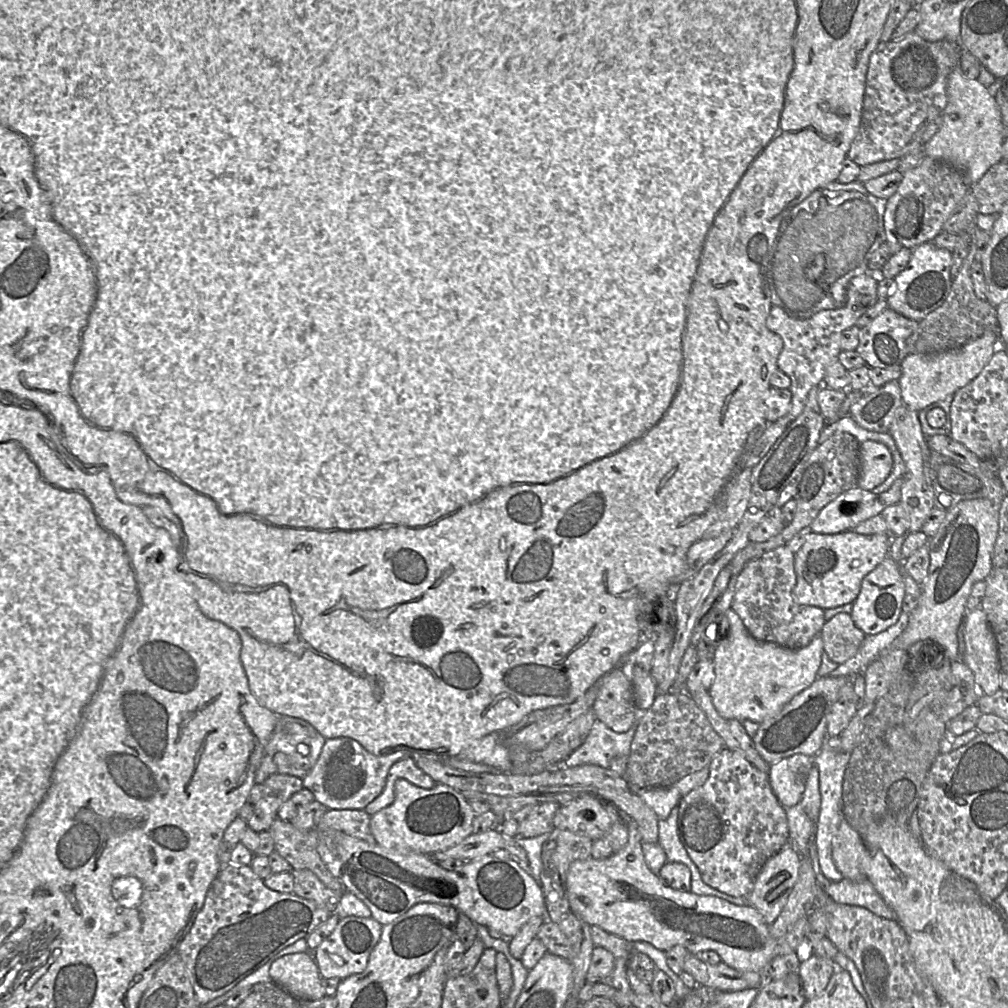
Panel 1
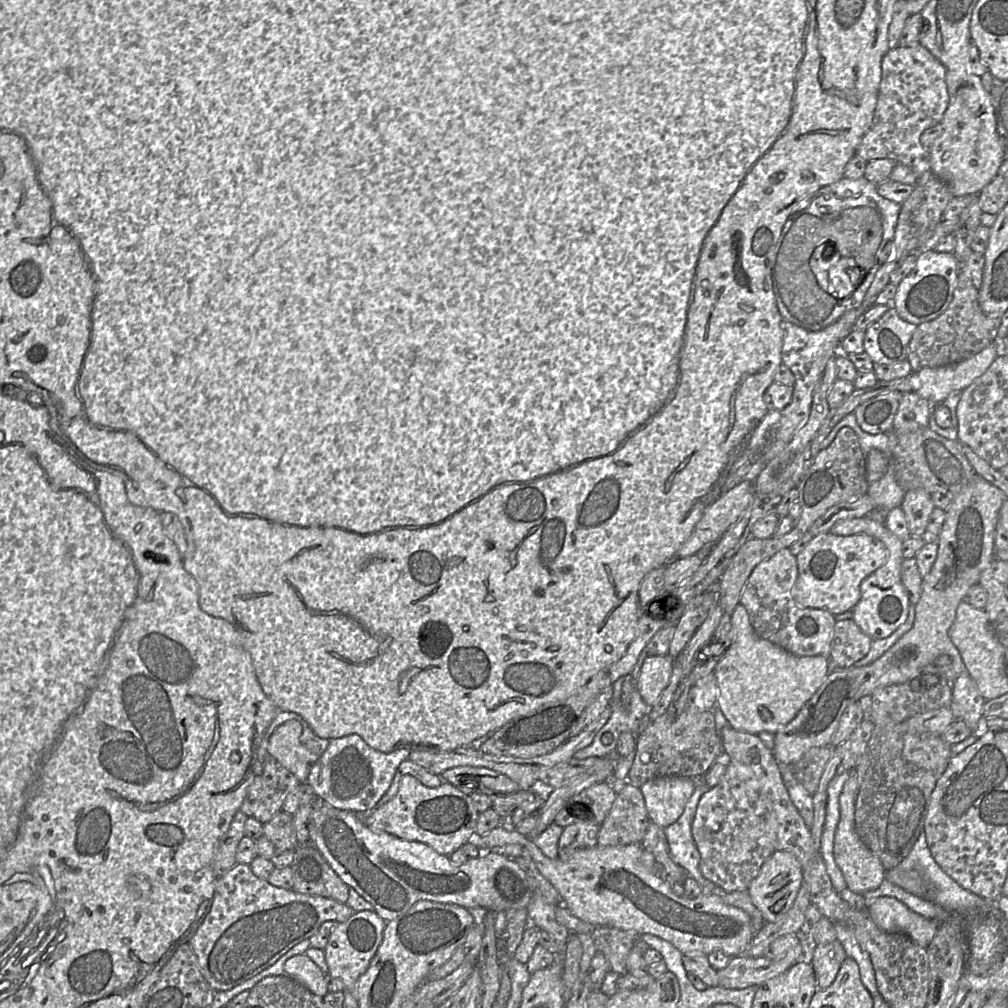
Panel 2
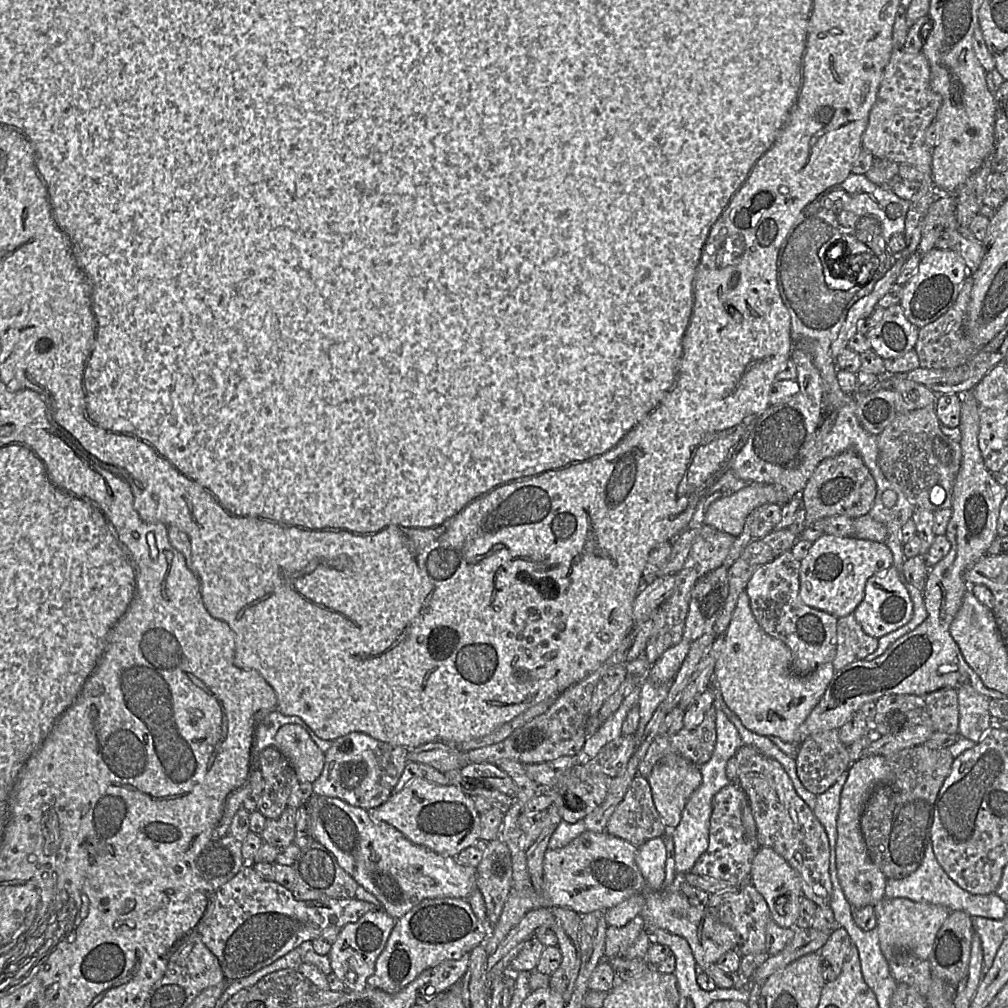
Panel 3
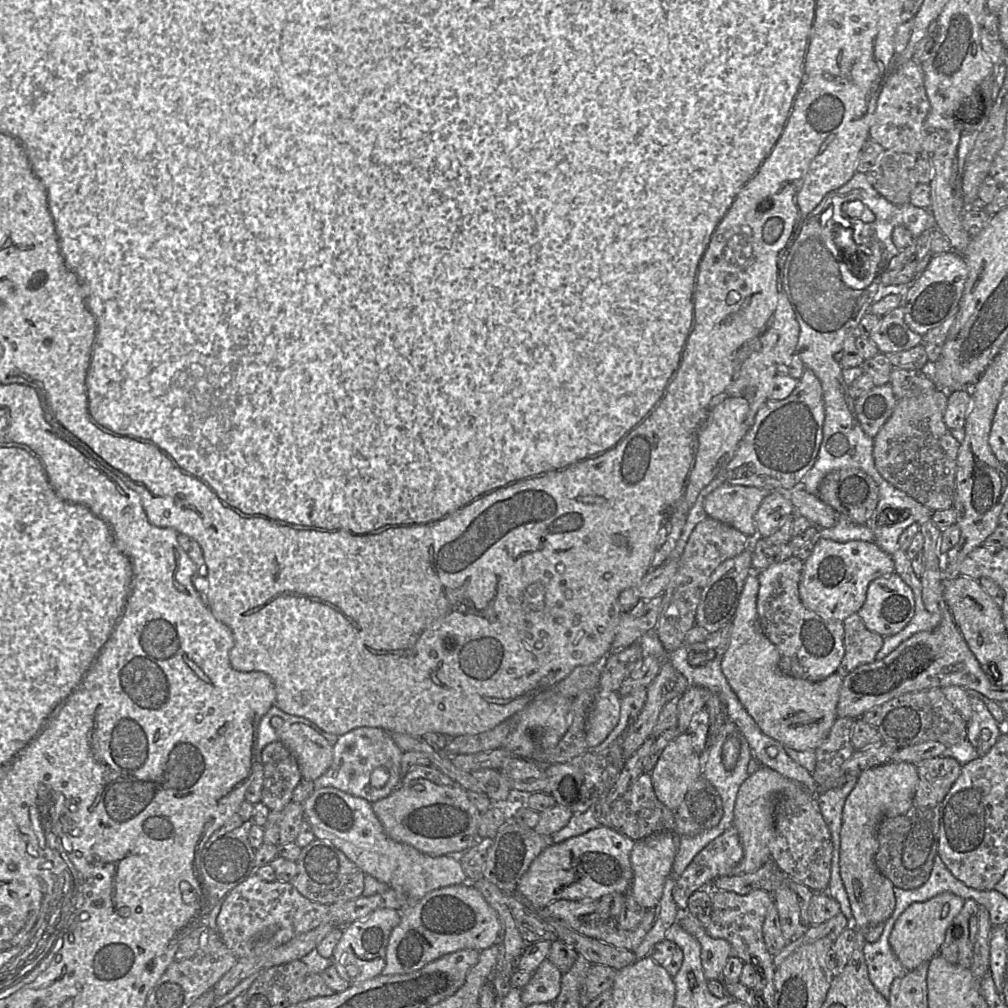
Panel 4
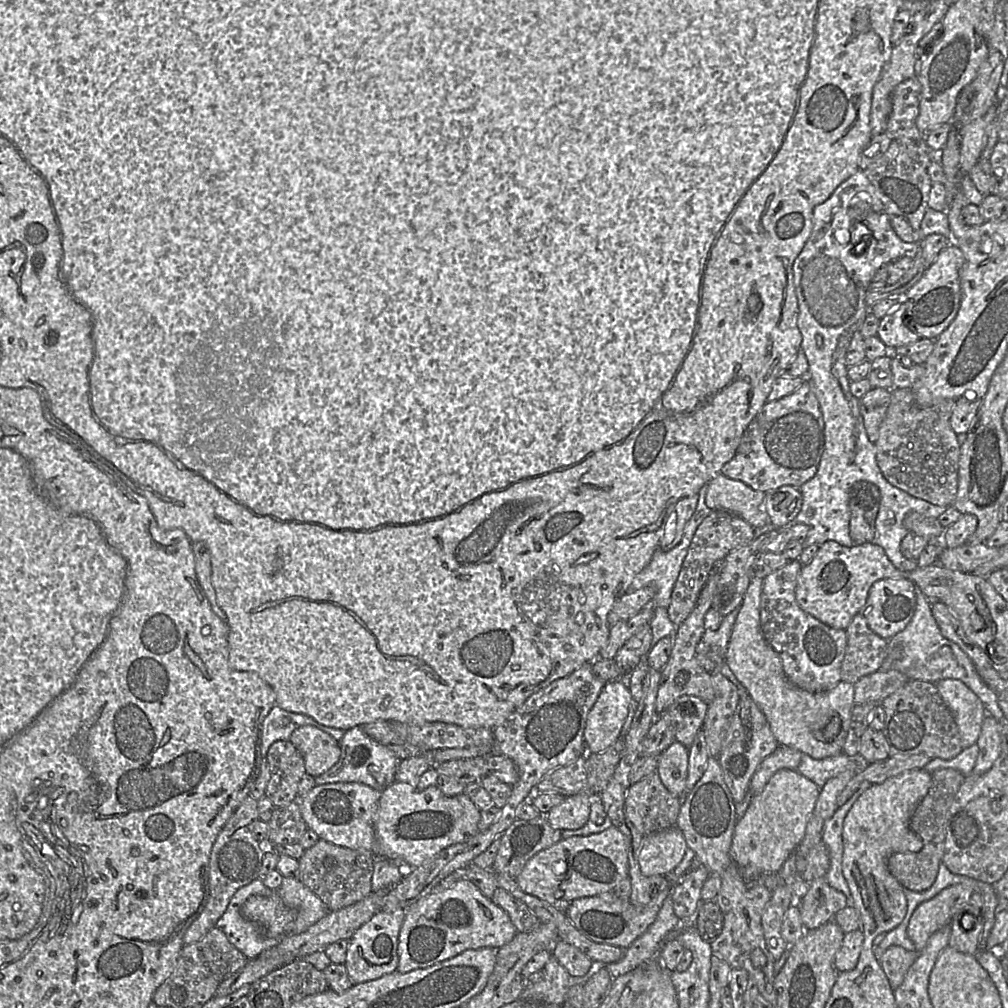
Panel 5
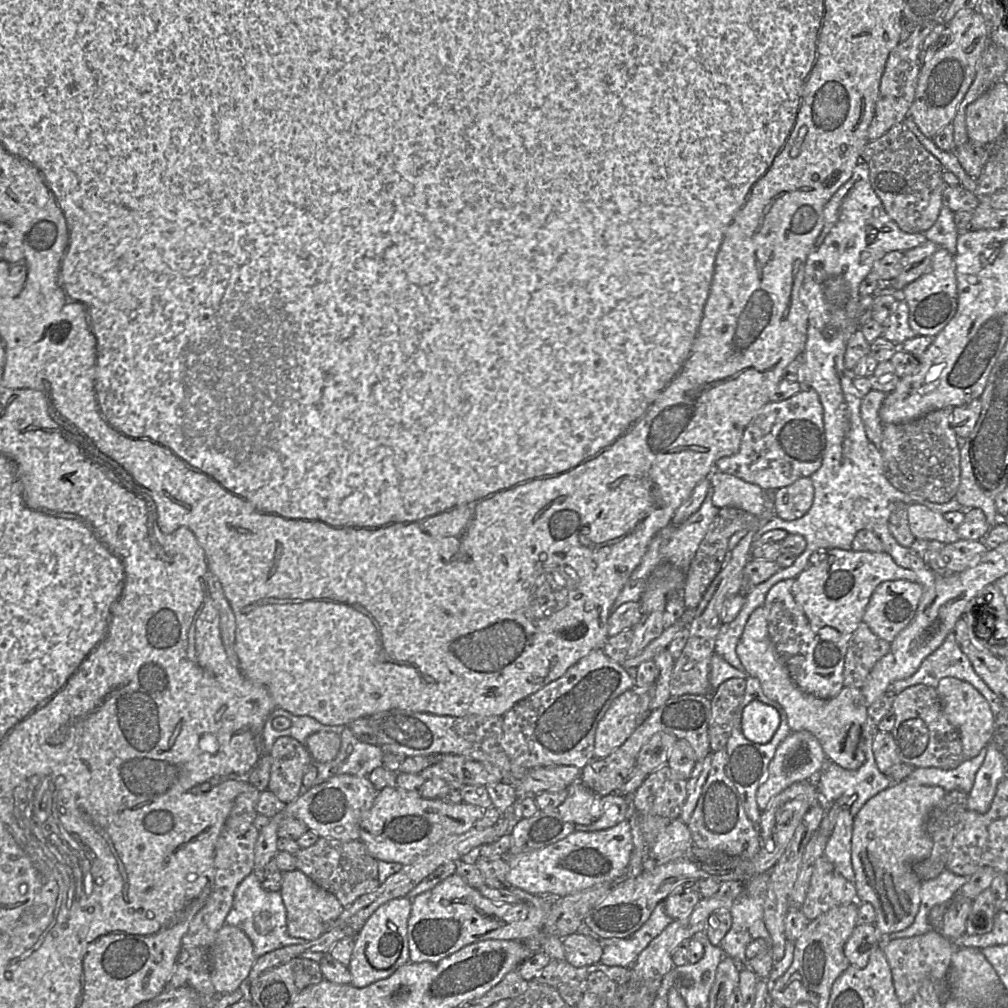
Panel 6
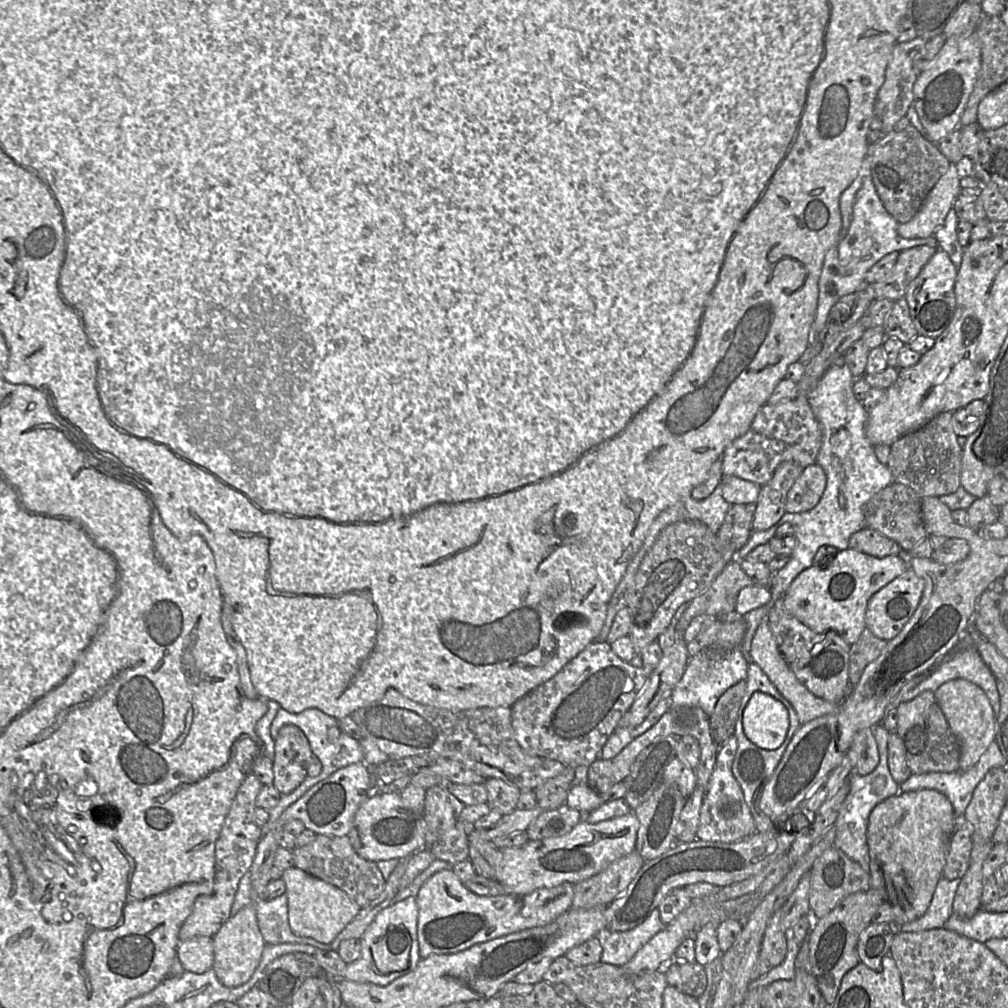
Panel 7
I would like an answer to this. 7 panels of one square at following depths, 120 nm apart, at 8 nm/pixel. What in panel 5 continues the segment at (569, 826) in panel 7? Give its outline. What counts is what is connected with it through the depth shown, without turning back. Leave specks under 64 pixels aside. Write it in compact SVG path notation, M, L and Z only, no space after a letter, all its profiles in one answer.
M540 814L531 820L516 819L500 836L500 847L491 870L495 874L506 874L516 879L531 857L539 851L554 845L561 839L562 831L554 829L549 824L546 814Z

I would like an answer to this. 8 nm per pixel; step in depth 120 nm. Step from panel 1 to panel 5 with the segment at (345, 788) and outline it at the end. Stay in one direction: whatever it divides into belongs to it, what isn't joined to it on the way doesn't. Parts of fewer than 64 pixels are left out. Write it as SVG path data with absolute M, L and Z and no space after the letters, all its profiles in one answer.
M355 726L345 731L343 737L338 742L341 749L339 761L328 771L315 777L316 785L336 782L357 782L370 786L377 791L382 791L396 781L395 774L401 760L393 751L370 738L363 731L362 726Z

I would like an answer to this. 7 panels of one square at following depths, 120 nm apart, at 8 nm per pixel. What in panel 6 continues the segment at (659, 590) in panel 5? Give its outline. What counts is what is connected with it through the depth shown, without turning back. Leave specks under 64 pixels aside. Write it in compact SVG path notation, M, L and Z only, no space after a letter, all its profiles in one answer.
M710 487L700 508L684 522L678 525L670 523L655 534L641 562L634 569L620 594L613 603L611 613L626 602L639 601L647 587L649 577L660 564L668 562L677 566L682 571L688 570L700 543L708 531L709 526L720 510L712 503L713 493L714 490Z

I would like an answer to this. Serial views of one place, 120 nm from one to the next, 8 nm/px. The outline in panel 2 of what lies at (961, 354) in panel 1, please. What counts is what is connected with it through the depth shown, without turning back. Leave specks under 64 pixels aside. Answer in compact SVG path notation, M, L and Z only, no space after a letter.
M993 342L960 362L913 372L909 378L911 391L932 405L943 403L952 392L963 391L980 377L997 356L997 346Z

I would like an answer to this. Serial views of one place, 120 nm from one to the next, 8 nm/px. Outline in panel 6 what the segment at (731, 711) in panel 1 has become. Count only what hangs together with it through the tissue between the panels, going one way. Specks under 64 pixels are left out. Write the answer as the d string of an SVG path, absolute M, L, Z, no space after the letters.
M764 606L758 607L750 615L736 647L736 653L745 671L760 681L765 696L784 709L791 732L812 733L819 740L827 760L842 768L857 770L863 765L866 760L862 741L867 707L864 706L861 689L844 686L840 693L831 699L820 699L800 689L770 640L767 610Z

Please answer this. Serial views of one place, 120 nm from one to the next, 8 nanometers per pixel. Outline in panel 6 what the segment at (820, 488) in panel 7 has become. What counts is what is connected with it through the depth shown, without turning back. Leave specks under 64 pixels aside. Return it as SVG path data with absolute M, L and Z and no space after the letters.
M802 477L794 483L774 491L776 516L793 521L804 516L812 506L814 487L810 477Z

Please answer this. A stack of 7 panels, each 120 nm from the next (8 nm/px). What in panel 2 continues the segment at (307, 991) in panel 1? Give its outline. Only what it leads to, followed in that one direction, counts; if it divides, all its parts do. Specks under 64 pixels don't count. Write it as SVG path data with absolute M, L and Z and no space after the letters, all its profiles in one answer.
M305 954L295 955L284 965L285 974L297 980L312 993L324 996L328 993L324 973L320 967Z

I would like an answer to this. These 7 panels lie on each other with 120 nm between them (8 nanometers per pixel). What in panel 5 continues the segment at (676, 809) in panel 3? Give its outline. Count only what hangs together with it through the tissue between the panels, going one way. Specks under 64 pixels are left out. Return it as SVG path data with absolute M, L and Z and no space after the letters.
M677 740L659 756L656 772L664 786L676 796L687 792L688 764L689 750Z

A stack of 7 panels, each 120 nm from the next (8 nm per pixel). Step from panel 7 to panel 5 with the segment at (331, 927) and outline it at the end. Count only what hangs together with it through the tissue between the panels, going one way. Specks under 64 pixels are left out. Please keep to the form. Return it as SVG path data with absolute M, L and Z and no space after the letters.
M284 877L277 892L283 902L296 911L292 934L306 931L330 912L324 902L295 877Z

